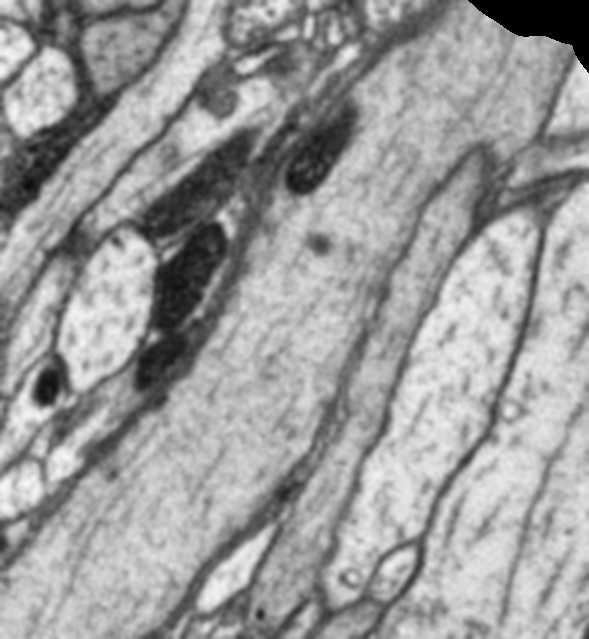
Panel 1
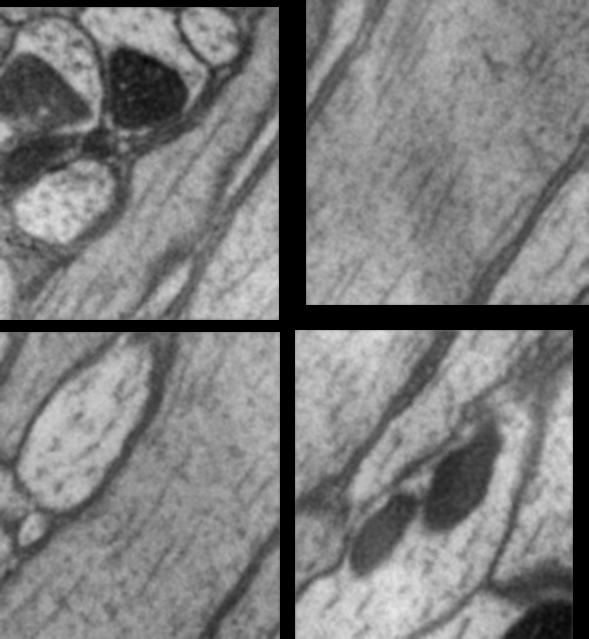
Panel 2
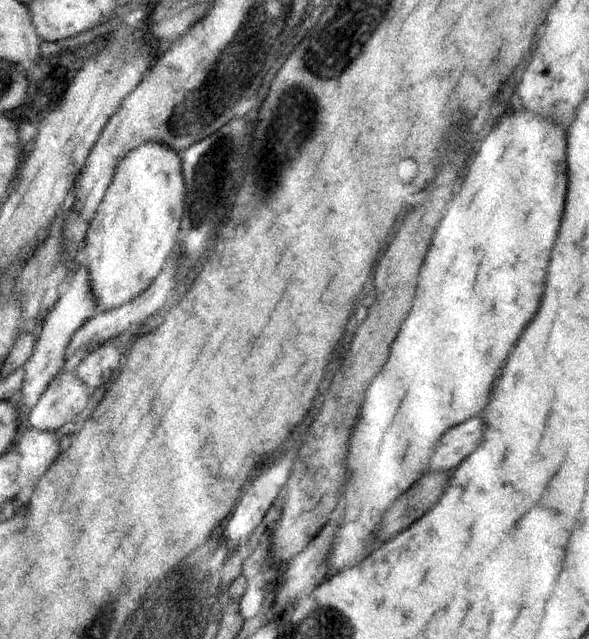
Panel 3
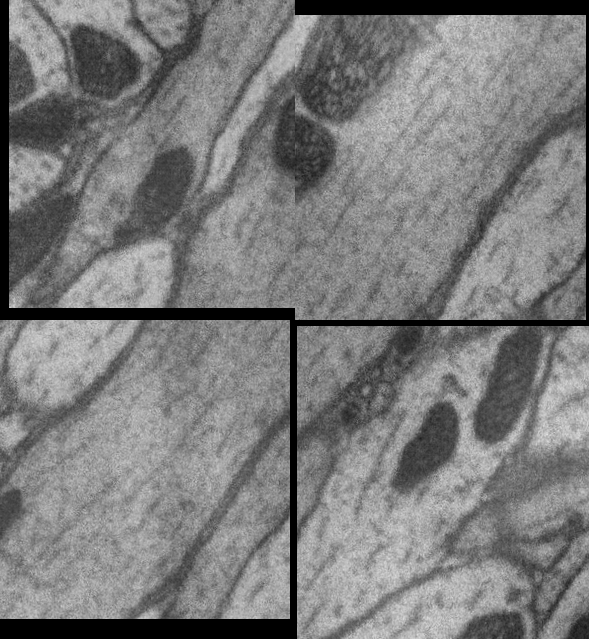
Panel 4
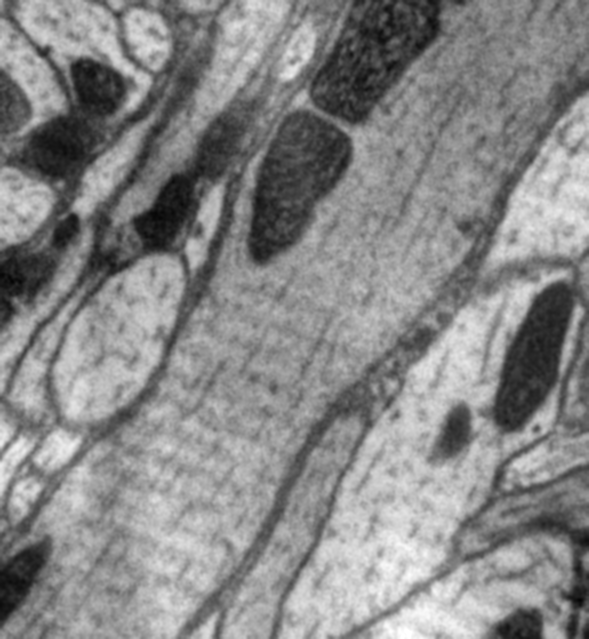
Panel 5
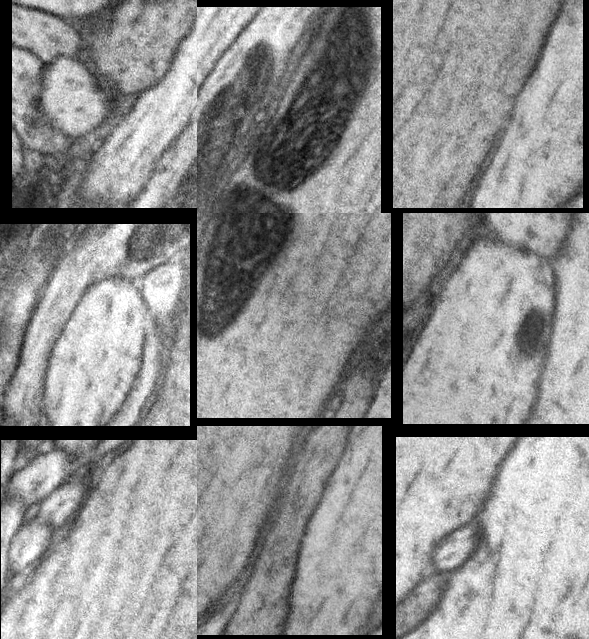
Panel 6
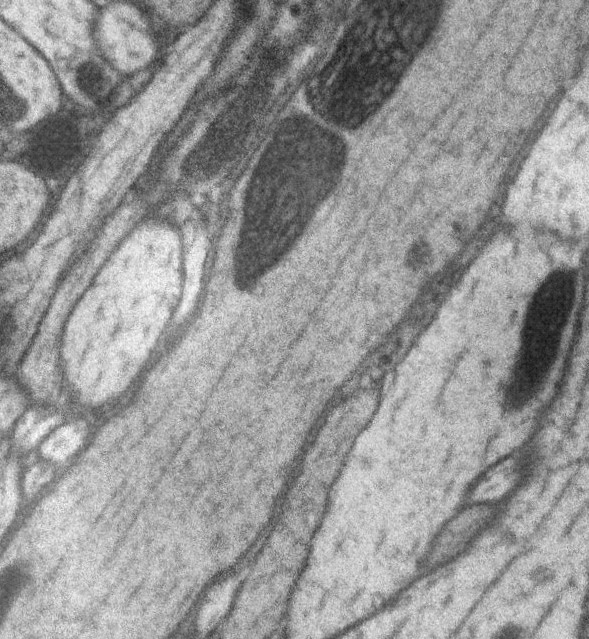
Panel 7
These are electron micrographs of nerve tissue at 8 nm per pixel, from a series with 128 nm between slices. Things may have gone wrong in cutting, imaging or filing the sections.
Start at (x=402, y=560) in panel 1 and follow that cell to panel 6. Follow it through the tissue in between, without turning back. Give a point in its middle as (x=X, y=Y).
(x=455, y=549)

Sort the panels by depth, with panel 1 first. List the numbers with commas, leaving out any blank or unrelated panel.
1, 3, 6, 7, 5, 4, 2

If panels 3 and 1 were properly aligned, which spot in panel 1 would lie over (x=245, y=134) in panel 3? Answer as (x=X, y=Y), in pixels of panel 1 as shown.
(x=219, y=242)

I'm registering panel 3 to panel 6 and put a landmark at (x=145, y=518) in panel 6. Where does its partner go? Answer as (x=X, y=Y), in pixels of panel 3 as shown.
(x=174, y=393)

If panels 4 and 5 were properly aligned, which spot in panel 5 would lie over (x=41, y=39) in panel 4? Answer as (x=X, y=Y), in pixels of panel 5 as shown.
(x=43, y=71)

